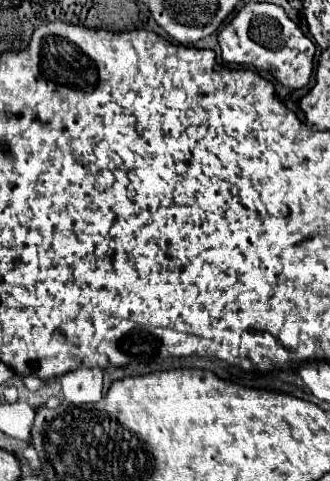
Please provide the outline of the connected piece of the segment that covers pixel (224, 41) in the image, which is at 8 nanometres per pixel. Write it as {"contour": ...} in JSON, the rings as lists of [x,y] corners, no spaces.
{"contour":[[[250,1],[240,9],[234,19],[218,33],[222,59],[250,69],[270,71],[278,83],[290,89],[302,89],[308,85],[314,69],[314,43],[302,33],[302,29],[286,15],[286,11],[274,3]]]}

